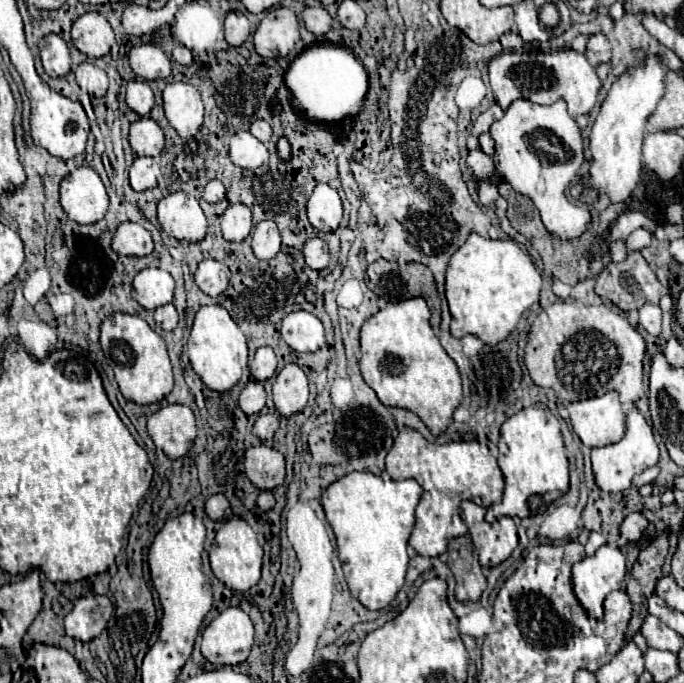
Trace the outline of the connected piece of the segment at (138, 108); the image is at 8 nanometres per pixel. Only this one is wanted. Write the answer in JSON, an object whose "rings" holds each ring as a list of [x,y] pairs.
{"rings":[[[132,80],[126,88],[126,104],[130,110],[134,110],[140,116],[148,116],[154,106],[154,94],[152,88],[146,82]]]}

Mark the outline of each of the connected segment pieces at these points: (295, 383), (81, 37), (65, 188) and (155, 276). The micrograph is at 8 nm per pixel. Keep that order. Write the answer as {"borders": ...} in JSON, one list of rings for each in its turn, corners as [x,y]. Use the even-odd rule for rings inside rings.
{"borders":[[[[286,364],[280,374],[272,378],[272,400],[282,418],[300,412],[308,402],[308,378],[296,364]]],[[[86,12],[72,24],[72,42],[88,58],[102,58],[114,44],[114,32],[102,14]]],[[[76,168],[60,184],[60,206],[78,224],[100,222],[108,210],[108,194],[100,176],[88,168]]],[[[144,268],[134,276],[132,298],[146,310],[172,302],[174,278],[160,268]]]]}

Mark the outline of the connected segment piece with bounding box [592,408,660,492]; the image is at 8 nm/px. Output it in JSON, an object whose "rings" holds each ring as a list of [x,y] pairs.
{"rings":[[[628,408],[626,426],[628,426],[628,432],[626,432],[626,436],[618,444],[604,446],[604,448],[594,448],[592,450],[594,478],[596,478],[596,484],[604,492],[622,492],[622,490],[630,488],[632,486],[632,478],[636,474],[640,474],[646,468],[658,464],[660,450],[658,450],[658,444],[654,442],[652,428],[648,426],[648,422],[642,418],[642,414],[636,408]]]}

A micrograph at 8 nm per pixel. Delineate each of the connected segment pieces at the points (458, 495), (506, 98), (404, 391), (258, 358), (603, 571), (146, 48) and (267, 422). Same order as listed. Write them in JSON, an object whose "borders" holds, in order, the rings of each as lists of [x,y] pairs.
{"borders":[[[[402,428],[394,438],[394,446],[386,456],[386,472],[392,480],[414,478],[424,488],[416,508],[416,526],[408,542],[420,556],[440,556],[452,538],[468,532],[460,515],[460,502],[477,498],[478,505],[488,508],[500,502],[504,492],[504,478],[496,458],[486,454],[476,440],[430,444],[412,428]]],[[[558,50],[558,52],[504,52],[490,62],[490,84],[496,96],[496,102],[502,110],[508,110],[508,106],[518,100],[526,98],[536,104],[554,104],[554,100],[564,98],[568,102],[570,116],[588,114],[594,104],[600,90],[600,80],[596,76],[596,70],[590,66],[584,54],[576,54],[574,50]]],[[[410,298],[397,304],[389,302],[386,308],[378,310],[372,318],[366,320],[360,332],[360,344],[362,344],[360,370],[366,384],[378,394],[382,404],[412,410],[414,414],[420,416],[420,420],[430,428],[434,436],[440,436],[450,424],[452,412],[462,402],[462,380],[456,362],[442,348],[428,318],[430,318],[430,310],[422,298]]],[[[264,346],[264,348],[258,348],[256,354],[254,354],[254,360],[250,364],[250,374],[258,380],[258,382],[264,382],[264,380],[270,380],[274,374],[276,374],[276,354],[272,348]]],[[[604,544],[596,550],[594,556],[588,556],[574,564],[574,592],[590,616],[602,618],[604,596],[612,590],[620,590],[624,574],[626,558],[614,544]]],[[[154,44],[134,46],[128,58],[130,58],[130,66],[136,72],[136,76],[144,80],[160,80],[160,78],[170,76],[170,60]]],[[[260,414],[254,422],[254,436],[258,436],[262,442],[268,442],[278,430],[278,424],[280,424],[280,418],[276,414]]]]}

